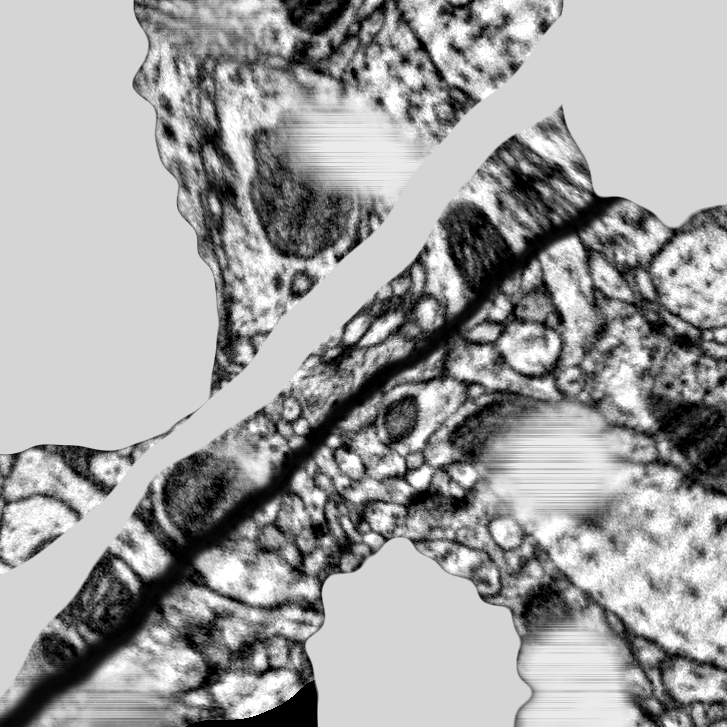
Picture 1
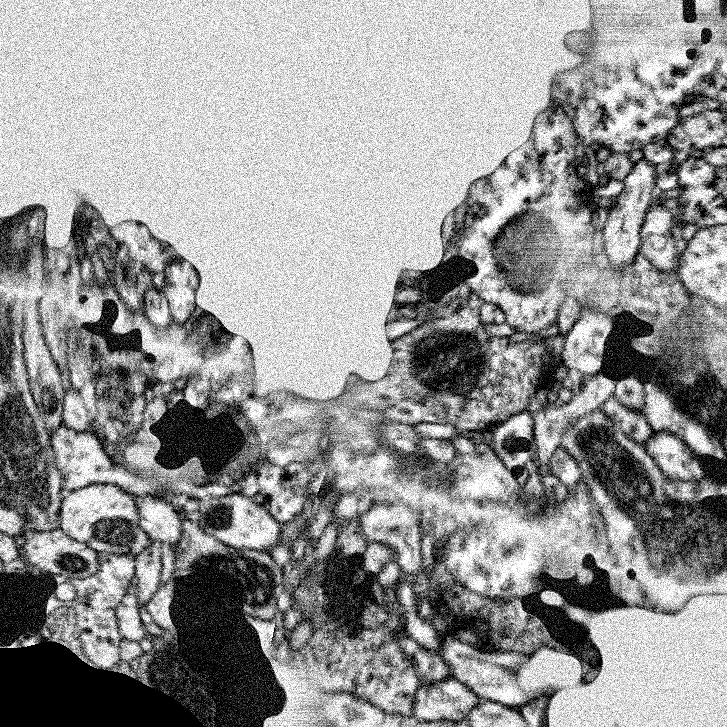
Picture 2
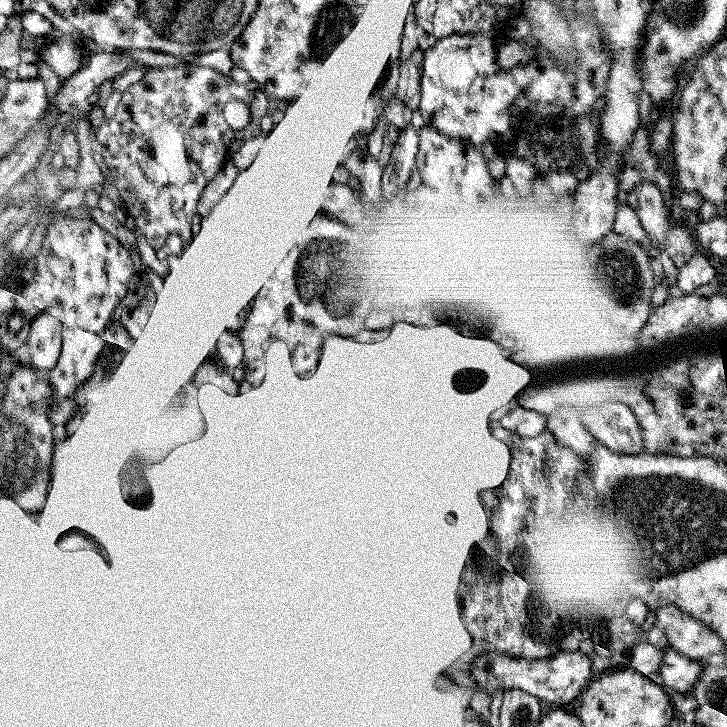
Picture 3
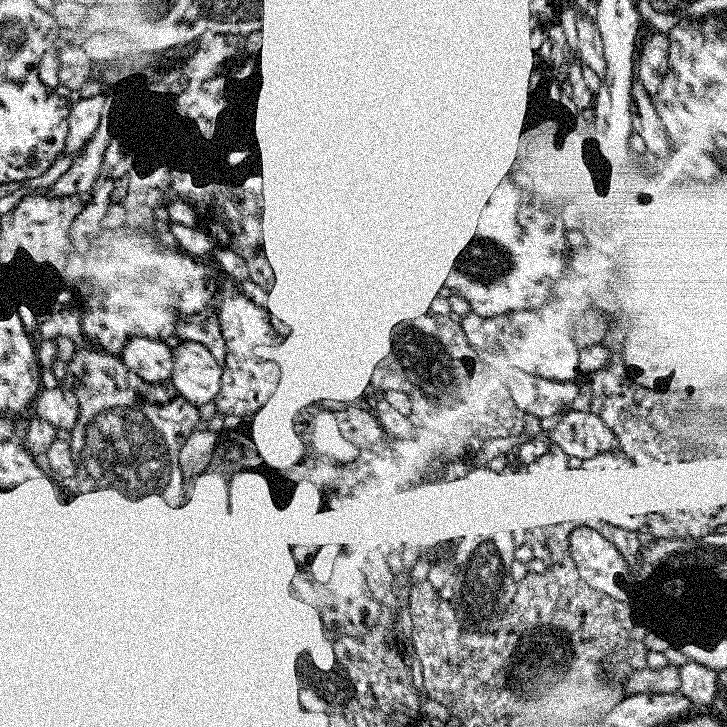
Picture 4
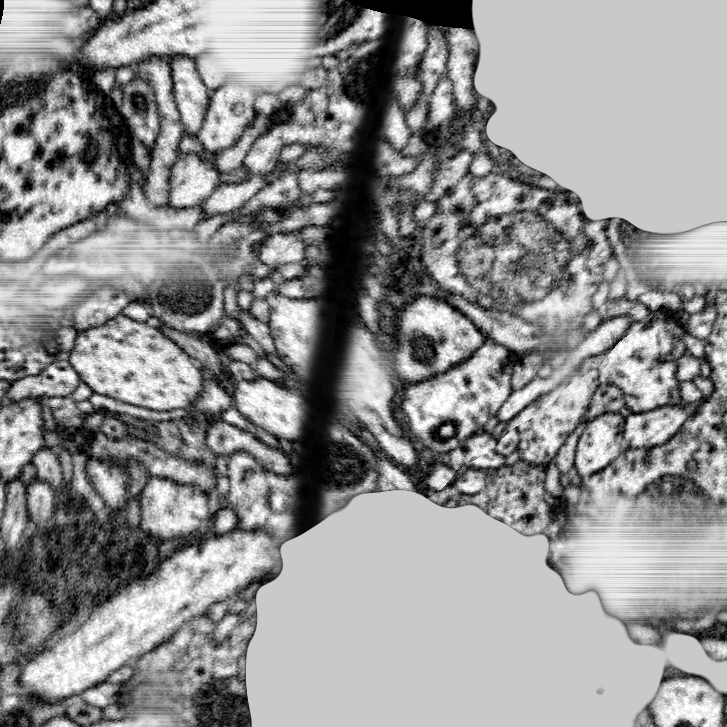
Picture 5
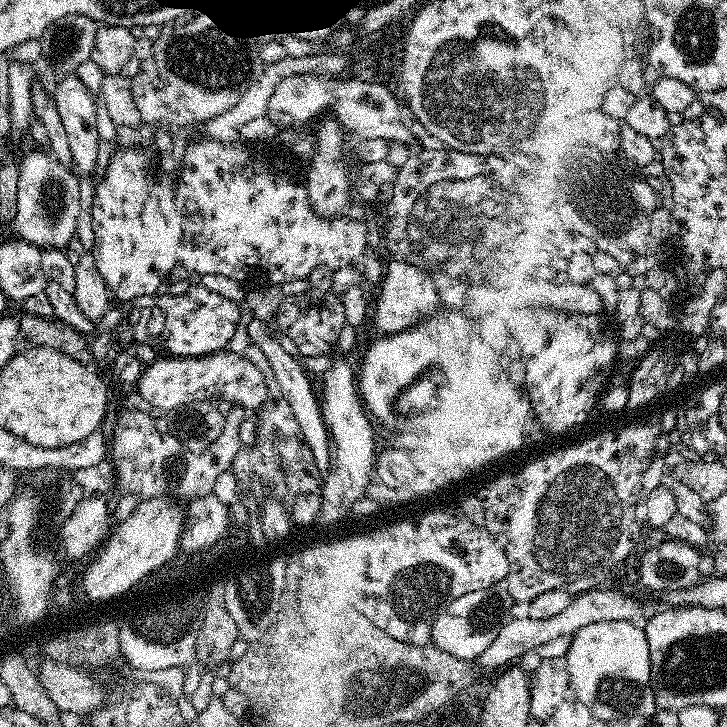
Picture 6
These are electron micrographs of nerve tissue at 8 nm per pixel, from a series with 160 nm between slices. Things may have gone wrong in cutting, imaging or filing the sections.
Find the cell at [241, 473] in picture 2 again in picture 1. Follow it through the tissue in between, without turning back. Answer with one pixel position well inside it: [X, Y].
[212, 484]

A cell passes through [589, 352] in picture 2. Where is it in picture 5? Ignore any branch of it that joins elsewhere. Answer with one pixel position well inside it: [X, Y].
[283, 413]

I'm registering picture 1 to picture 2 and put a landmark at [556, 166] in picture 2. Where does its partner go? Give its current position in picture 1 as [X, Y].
[434, 112]

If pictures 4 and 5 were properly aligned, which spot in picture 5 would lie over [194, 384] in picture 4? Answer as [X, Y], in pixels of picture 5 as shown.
[601, 459]

